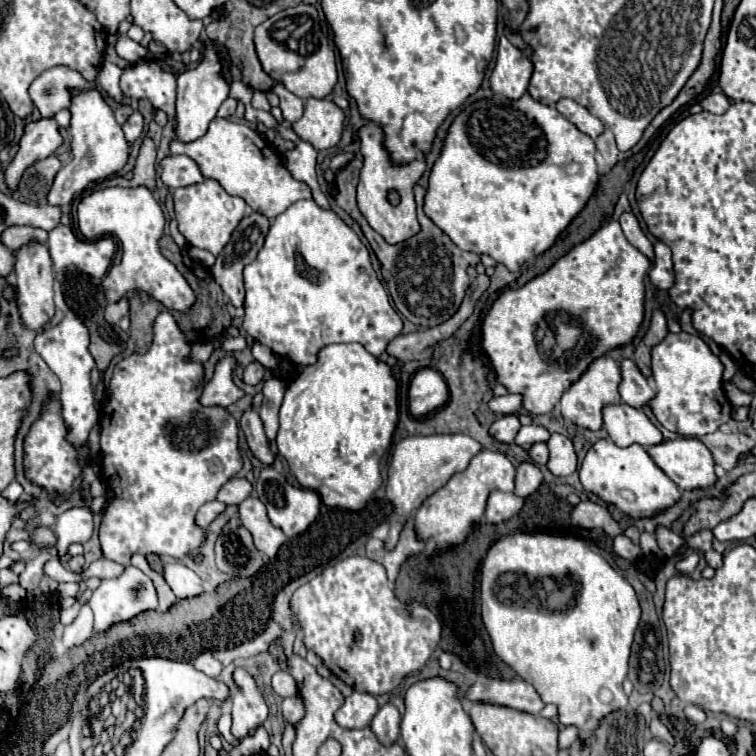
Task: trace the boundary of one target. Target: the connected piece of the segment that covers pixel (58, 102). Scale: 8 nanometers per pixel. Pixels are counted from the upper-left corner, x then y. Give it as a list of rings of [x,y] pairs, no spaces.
[[[59,65],[43,71],[29,87],[29,95],[41,115],[55,115],[71,105],[75,91],[93,91],[97,81],[85,81],[83,75],[71,67]]]

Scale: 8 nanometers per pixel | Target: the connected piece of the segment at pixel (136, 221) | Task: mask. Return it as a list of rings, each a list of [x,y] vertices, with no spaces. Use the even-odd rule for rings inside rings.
[[[107,187],[93,191],[91,195],[81,199],[77,207],[77,221],[79,221],[79,231],[87,239],[113,235],[119,239],[123,247],[121,265],[113,265],[107,271],[107,277],[103,279],[105,297],[109,301],[119,301],[121,297],[129,299],[135,291],[147,291],[167,309],[187,311],[193,305],[195,295],[191,287],[187,285],[183,275],[175,269],[175,265],[169,263],[159,253],[159,239],[163,235],[165,217],[159,203],[155,203],[153,199],[153,193],[147,187],[135,187],[135,189]]]

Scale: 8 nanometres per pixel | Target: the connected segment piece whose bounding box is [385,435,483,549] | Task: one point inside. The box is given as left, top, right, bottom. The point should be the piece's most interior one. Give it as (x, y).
(421, 465)

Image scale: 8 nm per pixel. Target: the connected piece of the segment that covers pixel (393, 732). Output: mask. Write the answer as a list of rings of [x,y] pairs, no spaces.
[[[385,703],[371,721],[371,729],[383,745],[391,745],[399,739],[401,715],[393,703]]]

